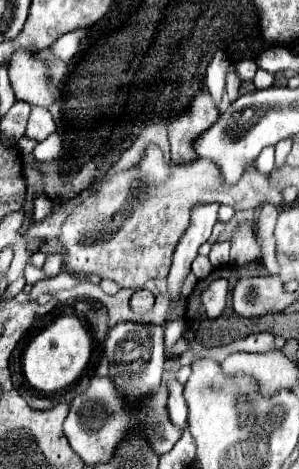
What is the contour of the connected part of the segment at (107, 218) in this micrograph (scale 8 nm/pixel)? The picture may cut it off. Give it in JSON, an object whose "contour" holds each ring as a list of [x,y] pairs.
{"contour":[[[152,145],[152,147],[148,147],[144,161],[136,169],[114,175],[112,181],[100,185],[98,193],[92,193],[90,197],[86,197],[84,203],[72,211],[72,215],[68,217],[68,221],[62,227],[62,235],[60,235],[60,241],[66,247],[64,265],[68,265],[70,269],[76,269],[76,271],[96,273],[102,279],[112,279],[120,287],[140,287],[148,279],[162,279],[168,275],[168,269],[172,265],[172,253],[188,227],[192,205],[196,205],[200,201],[202,203],[218,201],[218,203],[226,203],[226,205],[232,205],[234,209],[238,209],[239,220],[231,220],[227,223],[228,230],[224,230],[218,238],[218,241],[229,241],[237,226],[243,222],[249,221],[255,224],[254,215],[257,207],[264,203],[278,205],[278,193],[280,193],[280,189],[272,183],[272,175],[260,173],[256,169],[256,161],[252,161],[252,165],[248,165],[248,169],[244,169],[240,181],[236,181],[232,185],[224,185],[224,181],[220,181],[220,169],[216,169],[216,165],[212,161],[198,159],[190,165],[172,167],[168,161],[164,161],[160,149]]]}

